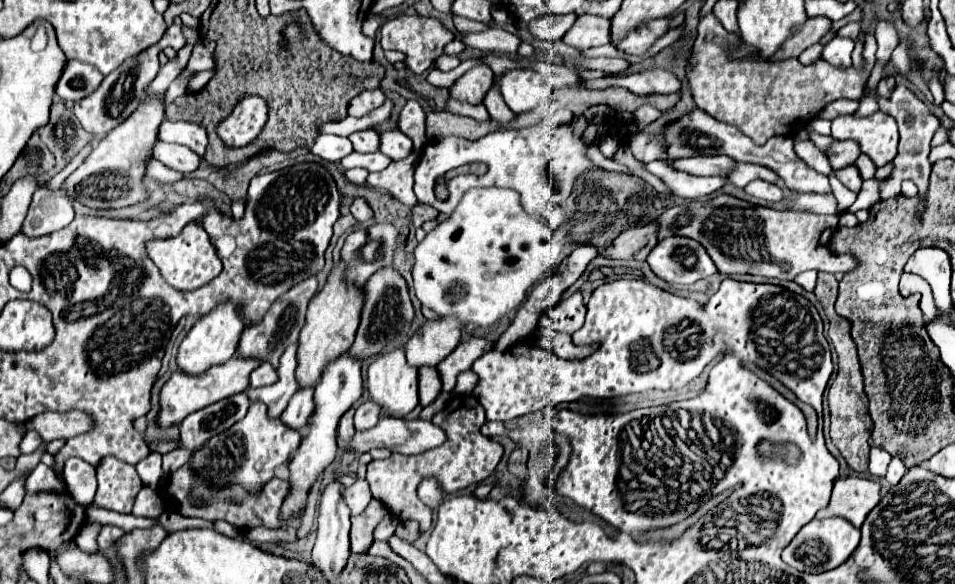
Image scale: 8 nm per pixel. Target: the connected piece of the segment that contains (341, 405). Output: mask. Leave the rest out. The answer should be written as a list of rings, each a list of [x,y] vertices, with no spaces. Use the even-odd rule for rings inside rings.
[[[344,353],[336,361],[326,365],[320,383],[314,389],[316,409],[314,409],[314,413],[312,413],[312,417],[304,429],[306,433],[302,435],[298,449],[294,451],[292,459],[288,461],[290,491],[288,491],[288,497],[284,499],[284,505],[280,509],[280,517],[284,517],[284,521],[288,521],[288,517],[302,517],[304,515],[308,493],[310,493],[312,485],[316,483],[318,475],[326,469],[326,465],[330,465],[336,457],[338,421],[354,405],[354,401],[360,395],[362,395],[362,375],[360,375],[360,361],[358,359],[352,359],[348,353]]]

